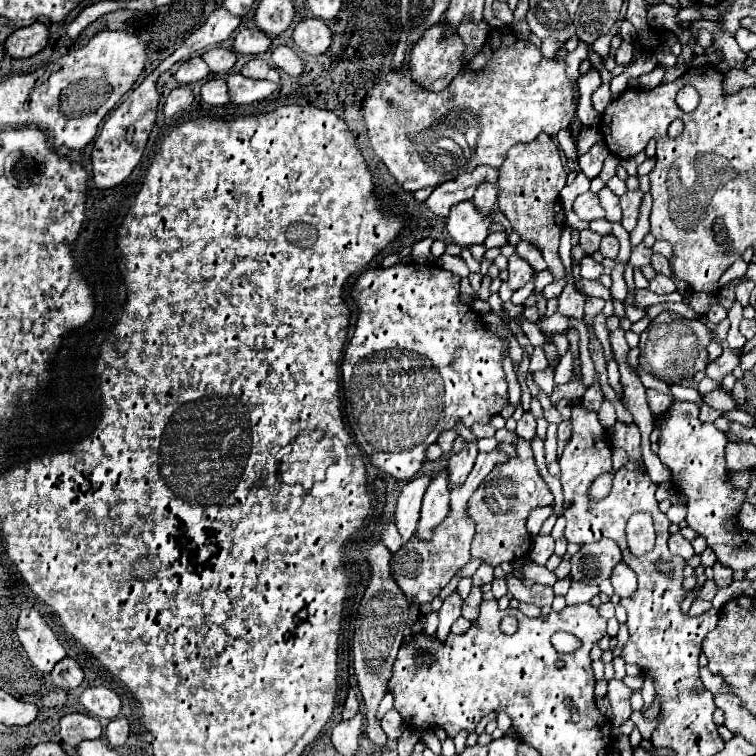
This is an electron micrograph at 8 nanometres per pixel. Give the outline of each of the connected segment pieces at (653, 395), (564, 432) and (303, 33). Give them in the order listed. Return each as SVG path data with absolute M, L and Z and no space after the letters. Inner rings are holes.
M647 390L647 402L649 402L649 408L653 412L655 418L659 418L671 404L673 404L673 396L671 394L661 394L661 392L655 392L655 390Z
M561 422L557 430L557 454L561 456L567 442L571 437L571 422Z
M303 18L295 26L291 40L301 52L319 56L331 46L331 30L319 18Z

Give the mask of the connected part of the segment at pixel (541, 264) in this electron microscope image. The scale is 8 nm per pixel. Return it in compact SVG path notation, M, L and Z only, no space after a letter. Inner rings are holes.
M521 240L521 242L515 246L515 254L517 254L519 258L527 260L533 270L545 270L545 268L547 268L541 252L539 252L533 244L529 244L529 242L525 242L525 240Z

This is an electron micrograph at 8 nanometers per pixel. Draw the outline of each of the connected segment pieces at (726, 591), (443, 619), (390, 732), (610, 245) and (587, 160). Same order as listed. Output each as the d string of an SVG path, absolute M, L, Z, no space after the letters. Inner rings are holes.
M748 580L735 581L727 587L719 588L714 599L712 600L712 606L716 610L721 610L729 600L734 598L734 593L737 590L745 591L749 587Z
M457 590L443 600L443 606L439 610L439 628L437 628L437 638L439 640L447 638L449 630L451 630L451 624L461 616L461 604L463 604L463 600L457 594Z
M393 708L393 710L389 710L389 712L383 716L383 720L381 720L381 728L385 730L385 734L387 734L389 740L397 740L397 738L403 734L403 730L405 730L407 726L403 724L399 712Z
M607 235L602 237L599 246L599 251L604 258L615 260L618 256L620 249L619 241L613 235Z
M597 140L587 154L579 156L579 166L581 166L581 170L585 172L585 176L587 176L587 178L599 176L599 172L601 172L601 168L603 168L603 162L605 162L605 158L607 158L609 154L611 154L611 152L609 152L607 144L605 144L603 140Z

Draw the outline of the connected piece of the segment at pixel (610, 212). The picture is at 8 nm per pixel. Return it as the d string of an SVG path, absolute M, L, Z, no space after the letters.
M607 186L599 190L599 200L601 200L601 206L605 208L605 218L611 220L611 222L621 222L621 208L619 208L619 198L617 194L613 194Z

